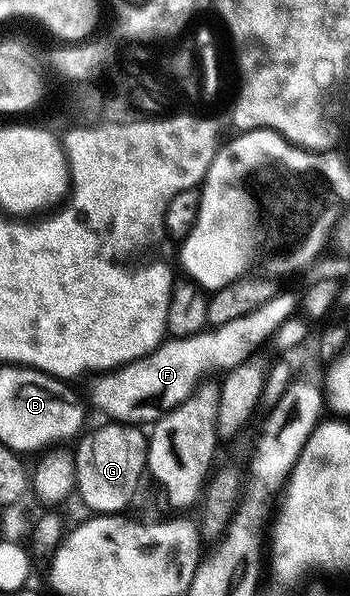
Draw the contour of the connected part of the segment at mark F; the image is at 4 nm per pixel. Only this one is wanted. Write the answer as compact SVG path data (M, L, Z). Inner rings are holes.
M279 291L260 308L255 308L247 315L237 316L228 323L189 337L166 338L147 356L117 369L96 374L91 385L91 401L104 413L104 418L112 422L150 426L161 420L170 409L177 408L204 378L203 373L207 369L230 371L248 362L252 354L269 341L278 327L296 314L298 307L297 293Z

